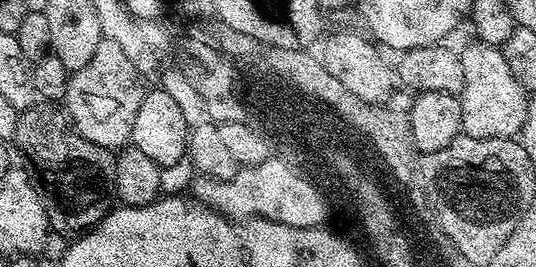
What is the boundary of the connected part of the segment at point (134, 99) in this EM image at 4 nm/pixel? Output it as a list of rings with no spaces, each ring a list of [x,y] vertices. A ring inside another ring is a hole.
[[[112,39],[100,41],[92,59],[67,80],[64,109],[84,139],[109,149],[123,148],[129,141],[136,114],[146,94],[143,76],[124,49]]]

